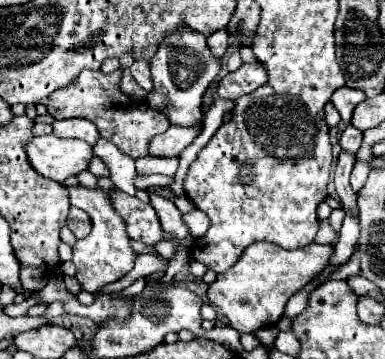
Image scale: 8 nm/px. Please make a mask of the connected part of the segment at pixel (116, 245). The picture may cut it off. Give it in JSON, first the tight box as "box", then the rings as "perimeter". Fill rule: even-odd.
{"box":[64,186,136,294],"perimeter":[[[64,186],[70,196],[70,204],[88,212],[92,220],[92,232],[88,238],[78,240],[74,244],[74,264],[76,264],[76,278],[84,290],[96,294],[96,290],[104,288],[106,284],[122,278],[134,268],[136,252],[130,246],[130,238],[124,228],[124,220],[114,212],[110,204],[110,196],[100,188],[84,188],[84,186]]]}

